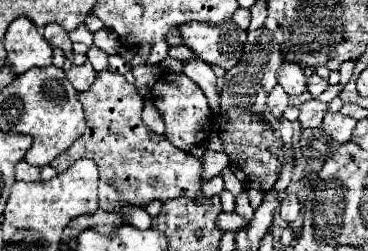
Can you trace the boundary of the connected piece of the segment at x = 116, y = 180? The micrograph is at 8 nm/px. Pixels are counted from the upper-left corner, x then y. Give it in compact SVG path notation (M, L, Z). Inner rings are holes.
M98 72L96 82L78 94L86 110L86 132L58 158L50 162L56 172L64 172L80 158L90 158L100 170L100 208L148 206L152 200L170 200L178 196L202 196L202 162L188 152L174 148L166 138L146 128L142 120L144 100L122 74Z

